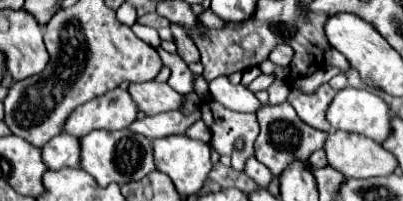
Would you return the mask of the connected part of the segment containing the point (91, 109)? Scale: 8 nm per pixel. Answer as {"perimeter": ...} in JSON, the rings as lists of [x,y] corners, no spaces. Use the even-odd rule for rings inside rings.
{"perimeter":[[[125,88],[109,90],[79,108],[67,118],[65,132],[83,136],[91,130],[123,130],[137,120],[137,104]]]}

